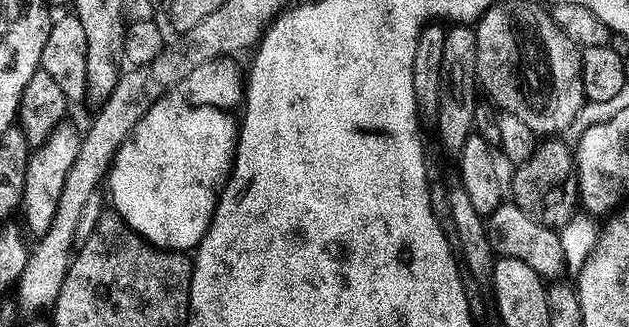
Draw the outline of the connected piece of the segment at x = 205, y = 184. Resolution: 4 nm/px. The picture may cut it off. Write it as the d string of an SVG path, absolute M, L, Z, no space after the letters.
M230 58L213 60L204 66L196 66L188 78L184 78L179 84L174 85L169 90L163 91L161 96L150 109L144 114L136 126L131 130L131 134L119 146L118 152L115 153L113 163L108 171L108 182L110 180L110 196L114 199L113 211L121 216L123 222L130 227L131 231L137 233L147 244L158 250L169 250L179 254L185 253L185 248L189 250L197 249L198 244L202 241L203 234L209 229L210 220L214 216L214 206L218 203L220 195L220 185L229 177L231 167L234 162L234 153L236 151L236 120L229 116L226 111L233 104L236 106L243 103L244 97L244 72L234 65L235 61Z

